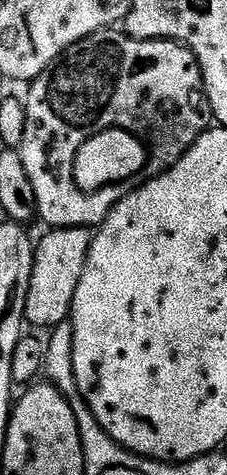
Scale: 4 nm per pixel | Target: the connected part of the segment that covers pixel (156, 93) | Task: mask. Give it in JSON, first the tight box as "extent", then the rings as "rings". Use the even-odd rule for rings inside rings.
{"extent":[19,29,210,229],"rings":[[[121,29],[97,31],[94,35],[89,35],[83,41],[71,45],[43,72],[43,74],[37,79],[32,80],[32,82],[28,84],[28,87],[29,99],[26,98],[24,100],[25,132],[23,133],[23,141],[21,142],[19,152],[22,157],[23,167],[27,171],[27,177],[29,177],[31,181],[31,188],[35,193],[35,201],[37,202],[36,214],[39,216],[39,219],[42,219],[42,221],[46,223],[44,226],[49,229],[56,229],[58,227],[88,227],[90,229],[96,229],[100,227],[103,220],[109,216],[109,210],[111,210],[119,200],[129,195],[134,187],[141,187],[147,179],[161,176],[163,172],[167,169],[171,169],[185,156],[187,148],[207,129],[205,115],[207,119],[207,116],[210,114],[209,98],[205,95],[205,79],[201,75],[201,66],[193,51],[176,41],[167,39],[135,39],[132,35]],[[110,127],[119,127],[127,132],[131,132],[132,135],[136,136],[145,144],[147,156],[144,169],[141,173],[136,174],[132,181],[112,183],[98,191],[81,191],[78,189],[77,184],[73,182],[73,162],[77,156],[77,150],[80,149],[91,136],[97,134],[99,131],[108,131]]]}

